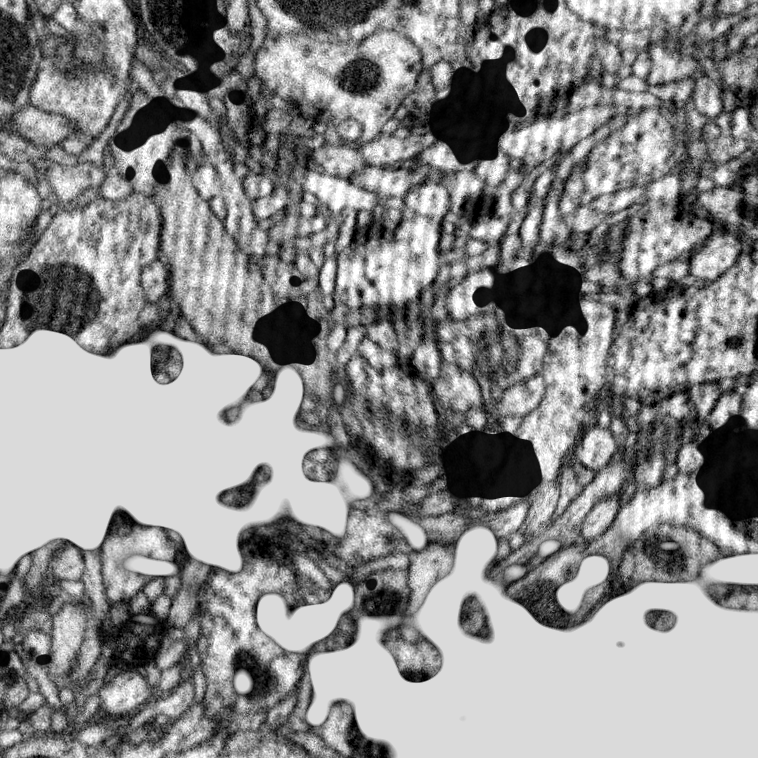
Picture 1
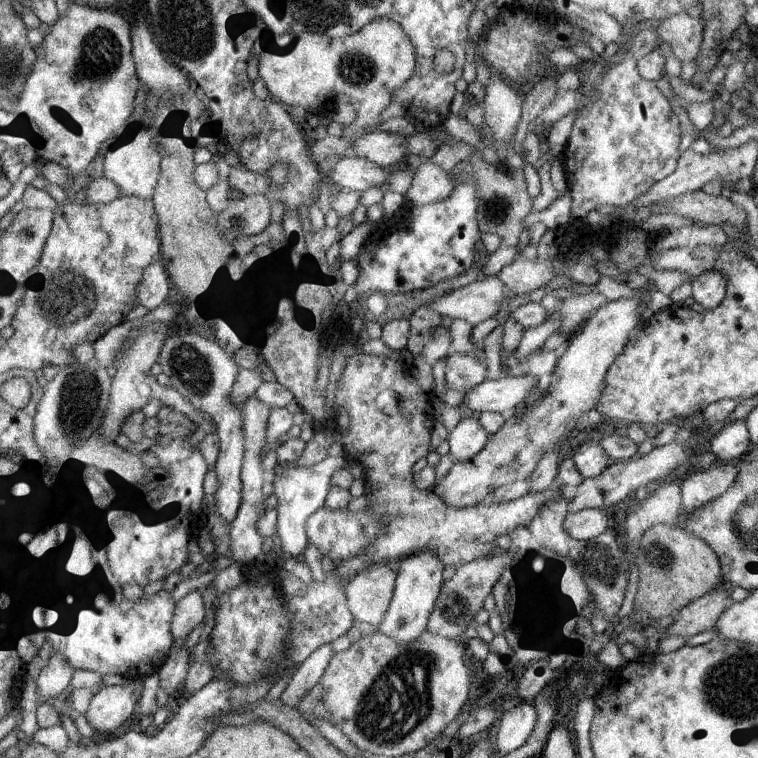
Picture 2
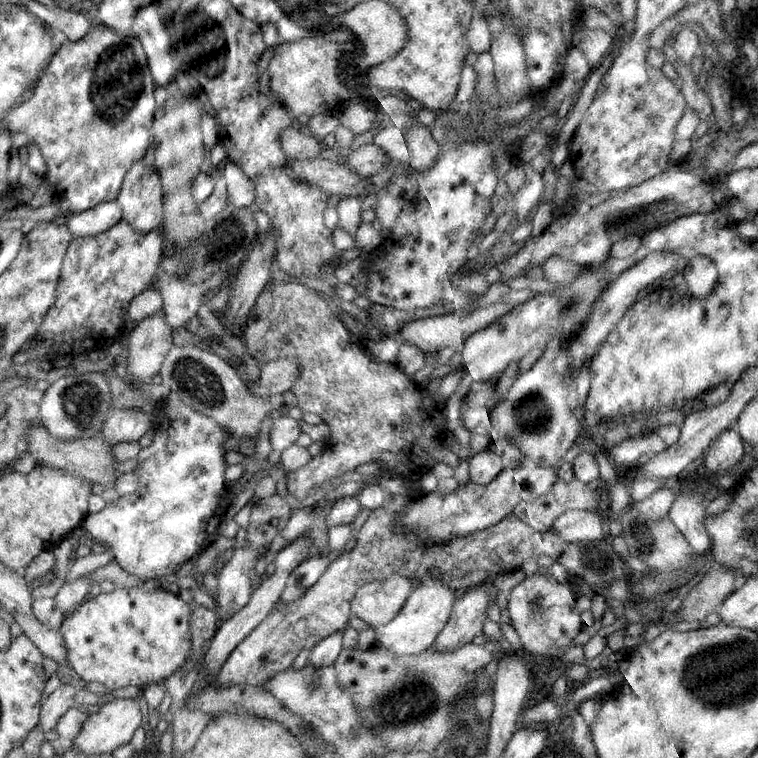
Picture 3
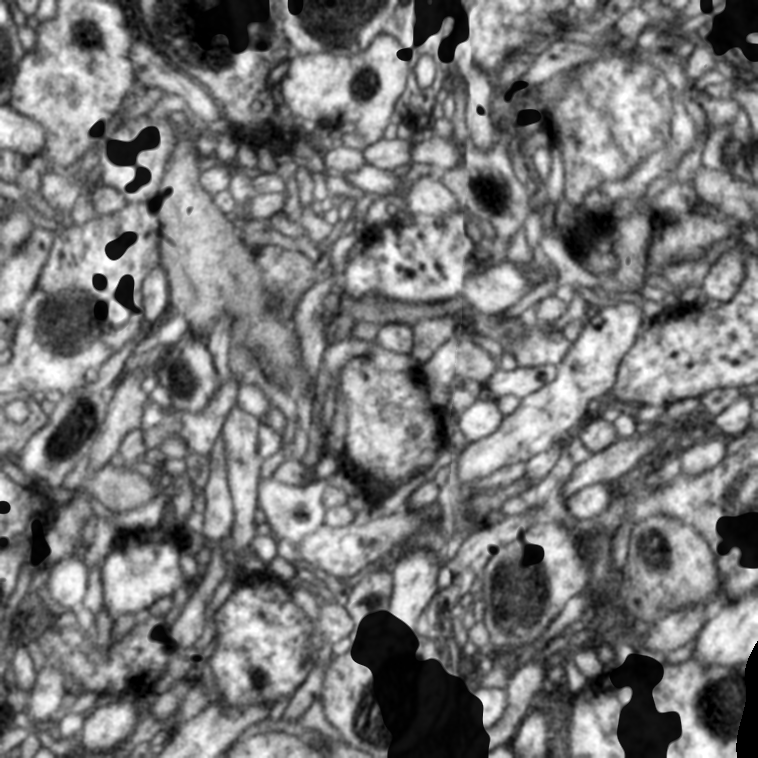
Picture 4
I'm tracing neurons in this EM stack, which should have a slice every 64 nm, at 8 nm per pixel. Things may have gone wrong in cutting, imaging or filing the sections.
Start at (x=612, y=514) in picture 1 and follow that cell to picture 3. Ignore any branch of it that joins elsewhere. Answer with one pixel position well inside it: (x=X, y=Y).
(x=578, y=526)

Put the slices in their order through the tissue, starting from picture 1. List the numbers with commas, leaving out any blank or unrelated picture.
1, 4, 2, 3

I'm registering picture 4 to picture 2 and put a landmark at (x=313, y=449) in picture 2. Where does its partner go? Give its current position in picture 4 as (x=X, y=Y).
(x=307, y=472)

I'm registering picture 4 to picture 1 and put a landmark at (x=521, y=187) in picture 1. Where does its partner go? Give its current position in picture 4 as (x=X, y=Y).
(x=521, y=163)

